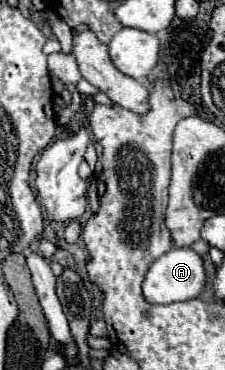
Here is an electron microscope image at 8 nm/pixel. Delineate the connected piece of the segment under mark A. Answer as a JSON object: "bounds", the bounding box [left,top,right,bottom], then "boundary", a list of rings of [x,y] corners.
{"bounds":[144,248,206,304],"boundary":[[[172,248],[164,256],[160,256],[152,268],[148,270],[148,276],[144,280],[144,296],[152,304],[172,304],[172,302],[184,302],[190,298],[196,298],[206,288],[206,270],[204,262],[198,252],[192,248]]]}

